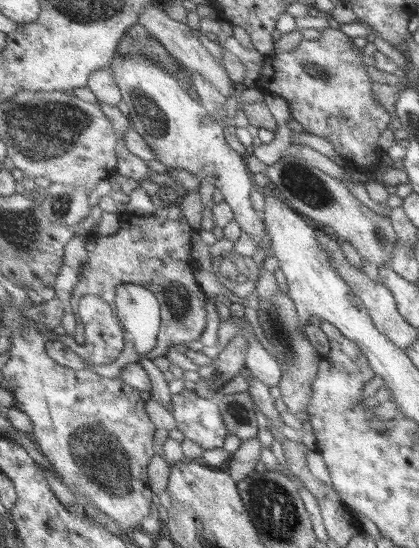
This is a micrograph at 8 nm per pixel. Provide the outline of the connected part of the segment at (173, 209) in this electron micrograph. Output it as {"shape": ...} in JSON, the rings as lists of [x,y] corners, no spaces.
{"shape":[[[184,196],[176,198],[176,201],[163,204],[163,210],[150,216],[138,216],[125,213],[122,218],[121,229],[112,236],[104,236],[88,243],[88,263],[82,267],[80,283],[76,285],[72,297],[72,306],[79,307],[82,296],[96,295],[102,297],[113,307],[116,306],[114,292],[117,292],[118,284],[138,284],[149,288],[158,298],[161,304],[161,329],[156,348],[153,348],[145,358],[158,358],[172,350],[176,344],[188,344],[192,340],[200,340],[207,328],[207,303],[208,296],[201,289],[196,273],[198,266],[192,257],[192,233],[190,224],[182,217],[180,201]]]}

